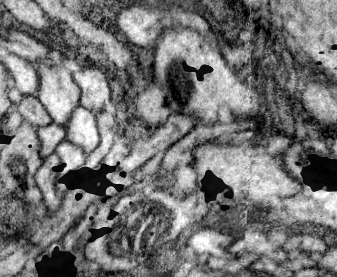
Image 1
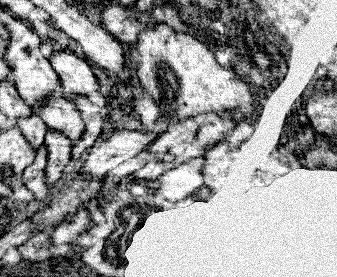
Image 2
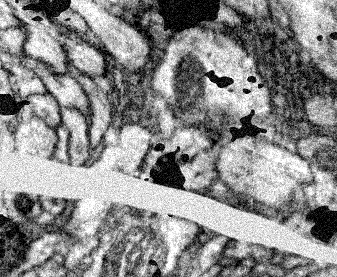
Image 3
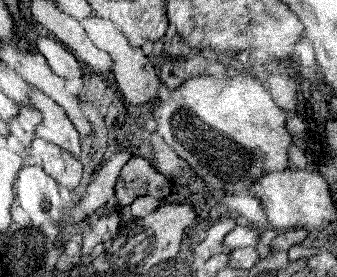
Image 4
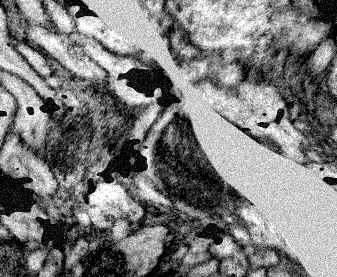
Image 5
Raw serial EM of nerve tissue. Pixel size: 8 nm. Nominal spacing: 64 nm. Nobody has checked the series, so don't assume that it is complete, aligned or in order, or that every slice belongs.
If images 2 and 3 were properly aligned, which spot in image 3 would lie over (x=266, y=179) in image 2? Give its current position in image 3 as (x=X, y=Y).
(x=256, y=158)

